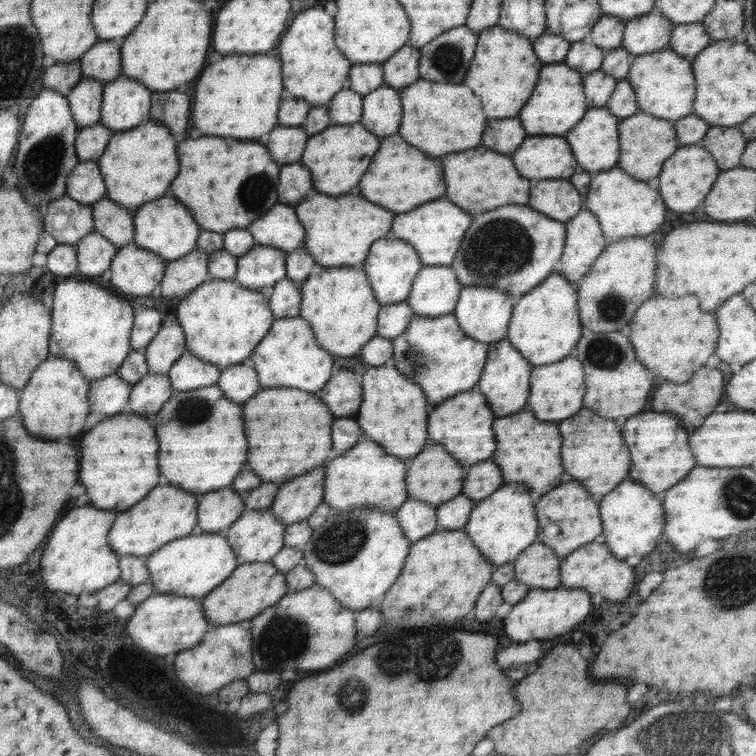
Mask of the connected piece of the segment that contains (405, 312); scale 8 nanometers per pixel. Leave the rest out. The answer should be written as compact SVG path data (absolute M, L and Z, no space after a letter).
M406 302L393 305L382 305L376 321L376 337L394 339L408 327L415 312Z

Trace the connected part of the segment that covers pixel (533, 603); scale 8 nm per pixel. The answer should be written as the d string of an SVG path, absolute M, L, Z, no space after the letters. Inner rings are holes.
M558 586L552 590L530 590L528 594L512 607L503 618L506 636L514 642L528 640L552 640L560 634L566 634L578 622L582 622L590 612L591 594L582 589Z

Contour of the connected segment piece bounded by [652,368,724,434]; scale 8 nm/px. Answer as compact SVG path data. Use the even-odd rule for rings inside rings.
M700 368L686 384L672 384L672 382L660 384L656 390L656 398L652 396L652 410L656 406L656 412L674 413L684 424L683 427L688 428L692 434L694 428L698 428L706 420L706 416L712 414L712 410L718 406L722 392L724 392L724 374L720 370Z

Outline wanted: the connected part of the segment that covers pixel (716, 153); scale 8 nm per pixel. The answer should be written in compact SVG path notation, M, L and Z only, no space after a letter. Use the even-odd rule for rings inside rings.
M738 126L710 127L705 137L698 142L716 161L721 171L738 167L748 140Z

